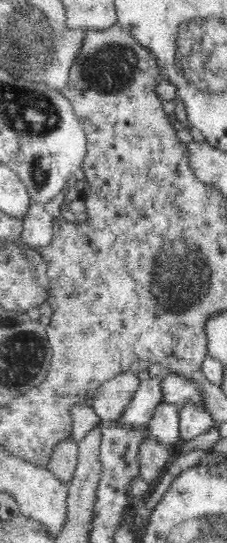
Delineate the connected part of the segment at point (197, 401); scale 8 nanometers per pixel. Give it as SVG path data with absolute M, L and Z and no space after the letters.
M170 372L165 378L162 381L164 402L174 403L179 407L185 406L190 402L194 406L202 406L202 408L207 409L203 392L192 382L191 377Z

